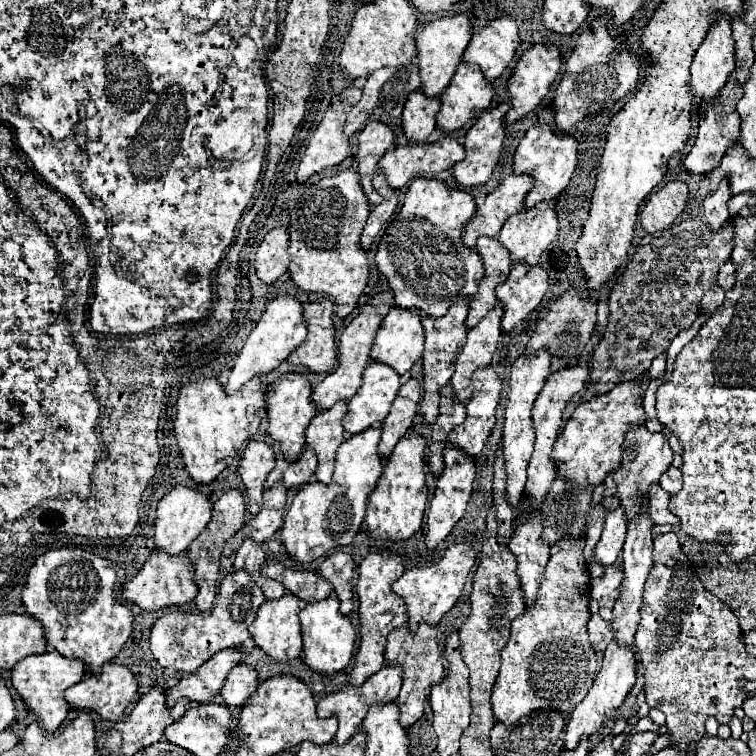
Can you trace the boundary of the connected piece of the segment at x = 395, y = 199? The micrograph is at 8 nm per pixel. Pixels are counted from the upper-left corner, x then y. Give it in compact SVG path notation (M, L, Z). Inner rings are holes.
M377 172L373 176L373 186L385 198L385 202L381 202L381 204L377 204L377 206L371 208L371 214L367 218L365 230L361 234L361 246L365 250L373 244L373 238L379 234L379 230L383 228L383 224L395 214L397 204L399 204L399 192L395 192L395 188L387 188L387 182L383 180L383 172Z

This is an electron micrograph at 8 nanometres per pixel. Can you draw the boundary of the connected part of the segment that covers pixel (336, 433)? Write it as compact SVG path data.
M339 400L327 410L319 410L315 418L307 426L307 446L311 446L317 454L317 480L327 484L333 476L335 452L345 440L343 416L347 414L347 402Z

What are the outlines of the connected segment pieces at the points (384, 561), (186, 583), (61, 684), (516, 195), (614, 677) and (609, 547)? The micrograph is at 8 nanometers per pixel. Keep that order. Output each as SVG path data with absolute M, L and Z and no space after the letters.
M369 552L361 566L359 566L359 632L361 632L361 642L359 642L359 652L355 656L355 666L351 670L351 678L349 684L351 686L361 686L363 680L367 680L367 676L375 674L383 664L385 664L385 640L389 636L389 632L397 626L405 626L407 624L407 606L403 602L403 598L399 598L393 590L391 584L405 572L405 558L393 552Z
M153 550L149 560L137 572L137 576L125 584L123 594L129 602L135 602L145 612L153 612L153 610L165 608L165 606L183 606L197 596L195 568L193 568L187 552L181 552L179 556L167 556L167 552Z
M55 650L43 652L41 656L27 656L11 670L13 688L21 694L27 708L31 708L39 716L41 726L49 734L53 734L61 726L61 722L67 718L67 712L71 708L65 700L65 690L71 684L77 684L79 680L83 680L83 676L85 676L83 660L59 656Z
M511 174L507 176L493 192L487 194L485 202L477 206L477 212L465 226L463 244L475 248L479 236L497 236L503 222L521 212L525 204L525 196L531 192L535 178L527 174Z
M611 640L607 644L607 650L605 650L605 658L603 658L603 668L601 672L597 674L589 694L575 706L571 718L569 718L569 724L567 724L567 734L565 734L565 748L575 748L579 744L579 738L581 734L595 734L601 724L603 724L603 718L609 710L615 710L623 704L623 700L627 698L627 694L631 692L635 680L637 680L637 668L635 668L637 660L635 660L635 648L629 648L629 646L619 646L617 640Z
M615 508L611 512L607 512L605 516L603 534L601 534L601 540L597 542L595 546L595 562L601 564L601 566L613 566L621 548L623 548L623 542L625 542L625 532L627 532L627 524L623 520L623 508Z

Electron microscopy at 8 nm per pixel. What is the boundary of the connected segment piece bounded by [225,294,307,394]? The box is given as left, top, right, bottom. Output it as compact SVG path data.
M283 294L277 296L275 300L269 302L267 310L263 312L261 320L249 334L245 348L237 356L237 362L231 370L231 376L227 380L227 392L237 392L247 380L251 380L255 374L267 374L275 370L299 344L303 344L307 336L307 322L303 316L303 304L293 296L293 294Z

